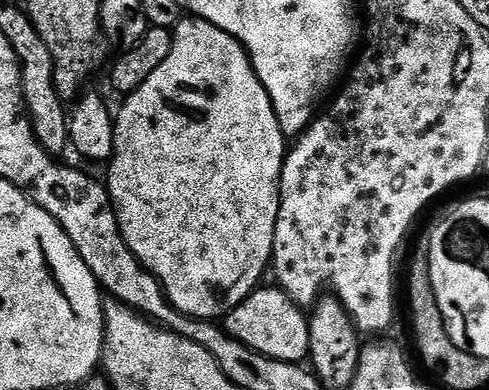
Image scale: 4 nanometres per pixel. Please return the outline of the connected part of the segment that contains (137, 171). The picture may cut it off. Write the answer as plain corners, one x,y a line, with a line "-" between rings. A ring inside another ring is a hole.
193,16
183,17
174,27
172,52
168,52
168,60
136,88
136,92
125,95
122,111
117,111
114,118
114,155
110,157
108,169
110,175
104,178
104,185
110,192
110,199
118,217
118,227
128,244
128,248
140,260
140,264
149,274
158,280
166,298
181,314
190,318
203,320
222,320
231,314
249,294
259,289
262,273
267,273
274,256
274,237
276,236
276,220
280,212
280,180
282,165
286,162
288,139
282,133
276,120
276,112
272,108
272,100
260,84
254,71
254,63
249,54
228,32
216,28
212,23

